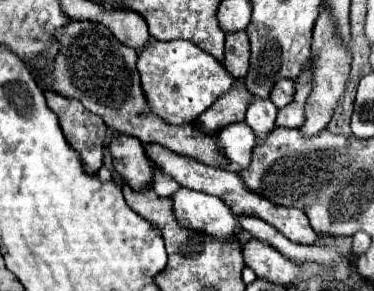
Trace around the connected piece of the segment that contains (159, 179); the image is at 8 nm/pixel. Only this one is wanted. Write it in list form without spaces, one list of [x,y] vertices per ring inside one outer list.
[[[151,163],[151,167],[153,167],[153,189],[155,189],[155,193],[157,195],[161,195],[161,197],[171,197],[175,191],[177,191],[177,187],[181,187],[177,181],[173,181],[169,175],[165,175],[159,167],[155,167],[155,163]]]

